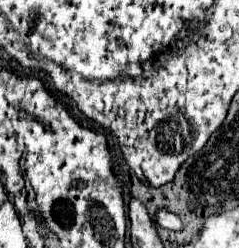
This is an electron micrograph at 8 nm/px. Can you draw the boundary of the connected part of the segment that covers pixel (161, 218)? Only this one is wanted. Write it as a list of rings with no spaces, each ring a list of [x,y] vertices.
[[[160,209],[160,211],[156,213],[156,223],[158,223],[160,227],[164,227],[164,229],[170,229],[170,231],[182,231],[182,221],[180,221],[180,217],[174,215],[174,213],[170,213],[170,211],[166,211],[166,209]]]

